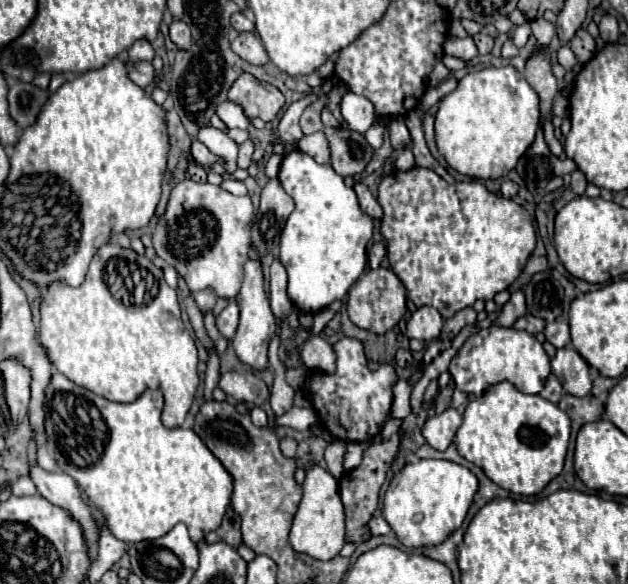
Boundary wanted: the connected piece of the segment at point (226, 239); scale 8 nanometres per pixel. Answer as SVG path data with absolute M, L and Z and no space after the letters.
M186 179L172 189L168 209L152 235L152 245L158 257L186 279L190 291L212 287L222 299L228 299L238 295L242 285L242 265L250 251L252 219L254 207L248 195L238 197L220 185Z

